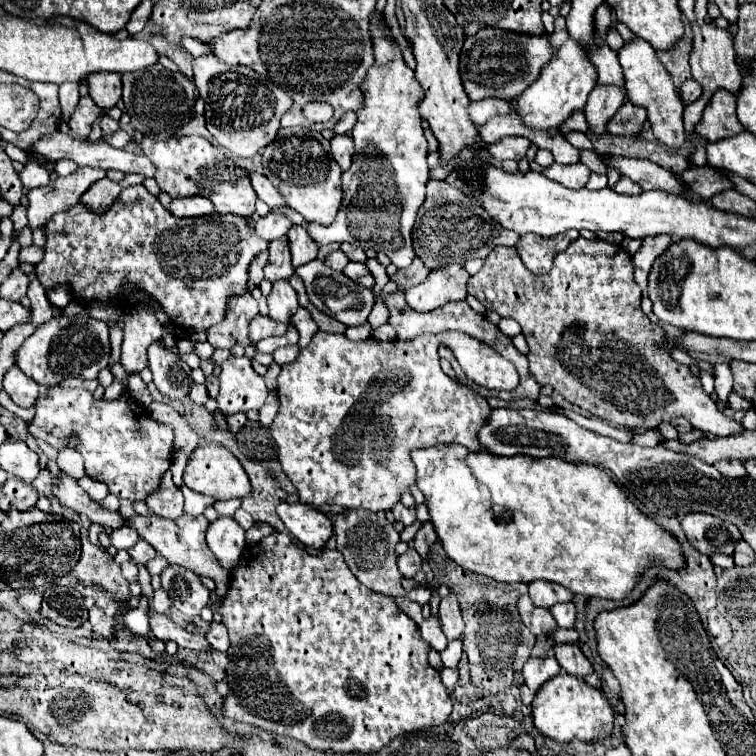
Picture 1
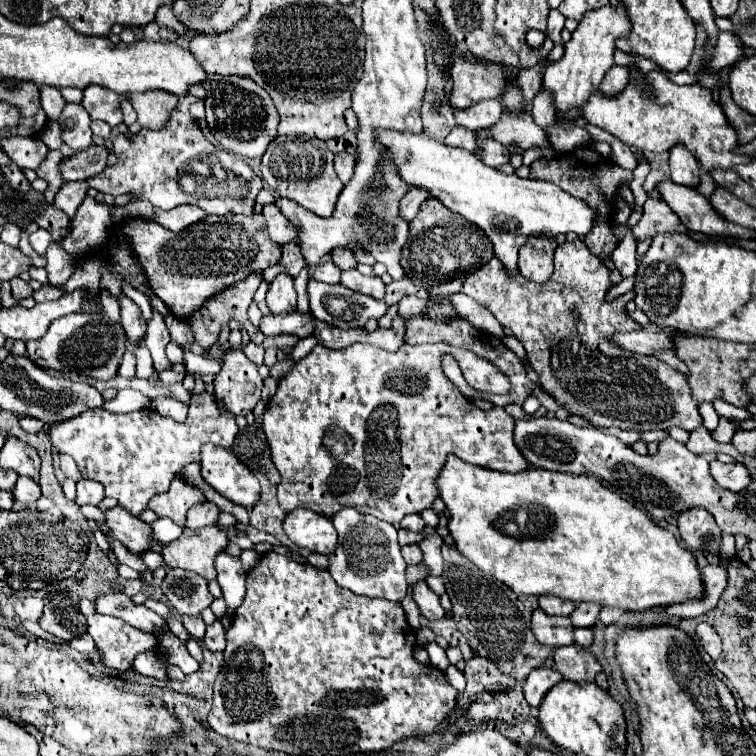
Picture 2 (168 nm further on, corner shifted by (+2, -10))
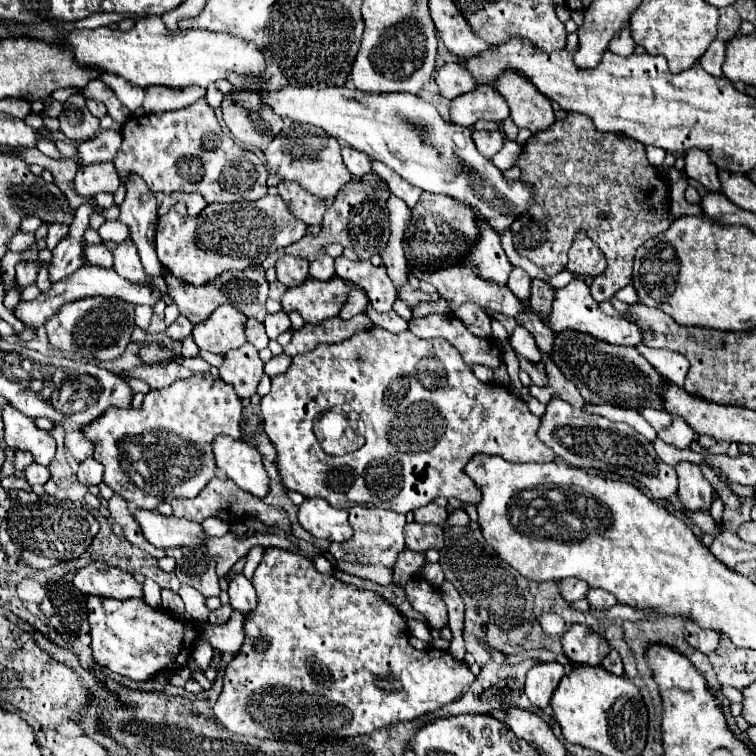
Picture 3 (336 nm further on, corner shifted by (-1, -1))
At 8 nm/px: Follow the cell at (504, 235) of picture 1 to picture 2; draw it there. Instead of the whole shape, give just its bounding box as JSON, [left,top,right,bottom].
[401,198,495,288]

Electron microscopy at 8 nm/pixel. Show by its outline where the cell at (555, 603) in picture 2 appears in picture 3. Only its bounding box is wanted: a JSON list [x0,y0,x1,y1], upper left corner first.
[560,577,590,601]

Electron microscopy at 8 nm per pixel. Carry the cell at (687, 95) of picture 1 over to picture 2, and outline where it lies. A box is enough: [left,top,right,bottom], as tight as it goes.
[581,72,749,172]

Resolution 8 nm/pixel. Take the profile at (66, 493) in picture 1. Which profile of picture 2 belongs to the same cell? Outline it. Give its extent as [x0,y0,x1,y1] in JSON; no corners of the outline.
[103,508,151,552]

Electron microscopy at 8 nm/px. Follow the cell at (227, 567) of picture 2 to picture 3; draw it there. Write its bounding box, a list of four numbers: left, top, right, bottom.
[228,575,256,615]

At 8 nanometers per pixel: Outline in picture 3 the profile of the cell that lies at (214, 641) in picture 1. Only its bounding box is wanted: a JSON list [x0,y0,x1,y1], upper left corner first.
[208,605,232,625]

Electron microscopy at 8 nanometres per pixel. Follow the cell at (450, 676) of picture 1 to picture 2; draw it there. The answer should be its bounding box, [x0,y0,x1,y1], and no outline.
[445,665,466,694]

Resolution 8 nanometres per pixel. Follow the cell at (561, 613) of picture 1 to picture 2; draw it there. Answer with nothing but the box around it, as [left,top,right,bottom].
[569,604,601,628]

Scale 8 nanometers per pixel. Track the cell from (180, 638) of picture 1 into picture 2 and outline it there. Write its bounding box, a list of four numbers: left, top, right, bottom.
[95,592,167,636]

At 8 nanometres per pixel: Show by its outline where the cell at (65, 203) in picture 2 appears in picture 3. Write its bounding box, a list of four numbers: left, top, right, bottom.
[74,163,120,197]

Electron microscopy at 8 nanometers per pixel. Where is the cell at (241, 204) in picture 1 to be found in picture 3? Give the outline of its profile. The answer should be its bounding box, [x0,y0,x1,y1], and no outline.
[114,97,268,203]

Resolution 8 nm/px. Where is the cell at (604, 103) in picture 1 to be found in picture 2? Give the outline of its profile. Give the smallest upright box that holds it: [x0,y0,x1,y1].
[599,66,629,96]

